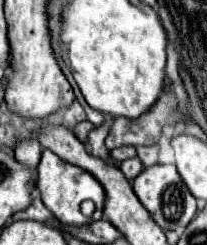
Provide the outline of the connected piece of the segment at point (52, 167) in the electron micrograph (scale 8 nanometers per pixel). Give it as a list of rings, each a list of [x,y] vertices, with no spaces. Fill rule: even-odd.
[[[43,150],[43,156],[41,156],[39,168],[37,168],[37,188],[41,192],[43,204],[65,226],[85,226],[85,224],[91,224],[95,220],[101,220],[101,216],[103,216],[103,200],[105,200],[103,186],[93,176],[89,176],[89,172],[85,172],[83,168],[77,168],[69,162],[63,162],[51,150]],[[83,200],[93,200],[93,204],[95,204],[95,212],[91,218],[85,218],[79,210]]]

